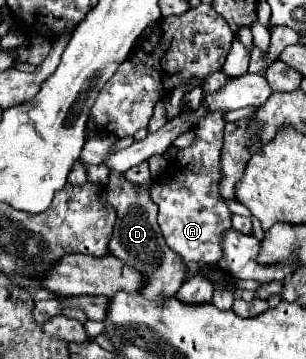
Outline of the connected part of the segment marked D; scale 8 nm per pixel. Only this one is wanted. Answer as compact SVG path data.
M110 172L110 182L106 186L106 194L108 194L108 202L118 212L116 228L114 228L114 234L110 240L110 252L146 276L146 286L142 288L142 294L148 300L156 302L156 300L174 296L178 292L178 288L182 286L182 282L186 280L186 270L184 270L182 258L178 258L178 254L174 254L174 250L170 250L166 246L166 242L158 230L158 222L156 222L158 208L150 200L150 190L138 188L134 184L130 184L128 180L124 180L122 174Z

